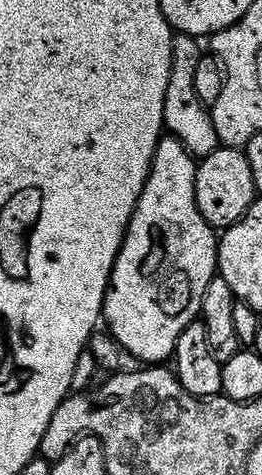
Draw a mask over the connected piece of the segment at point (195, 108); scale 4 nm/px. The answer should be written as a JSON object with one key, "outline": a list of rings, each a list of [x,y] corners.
{"outline":[[[174,32],[171,43],[171,75],[167,79],[167,95],[163,99],[164,128],[172,136],[183,143],[183,147],[194,158],[206,157],[211,151],[219,147],[215,127],[213,126],[212,112],[199,99],[195,91],[195,67],[203,56],[203,49],[199,46],[198,38],[192,37],[189,33]]]}

